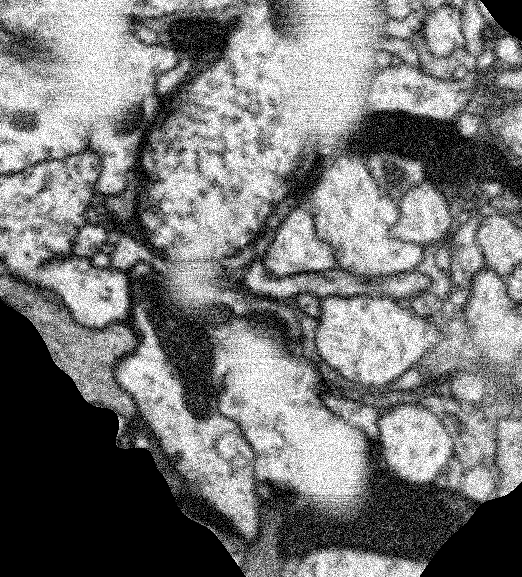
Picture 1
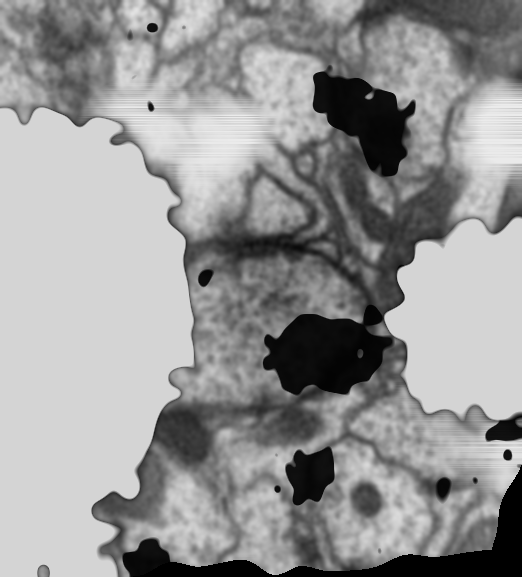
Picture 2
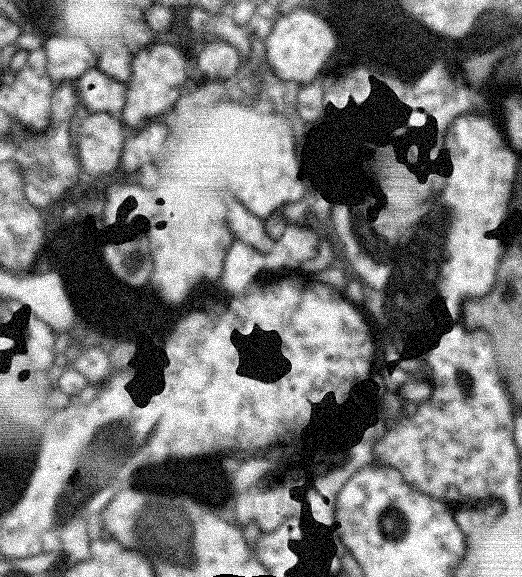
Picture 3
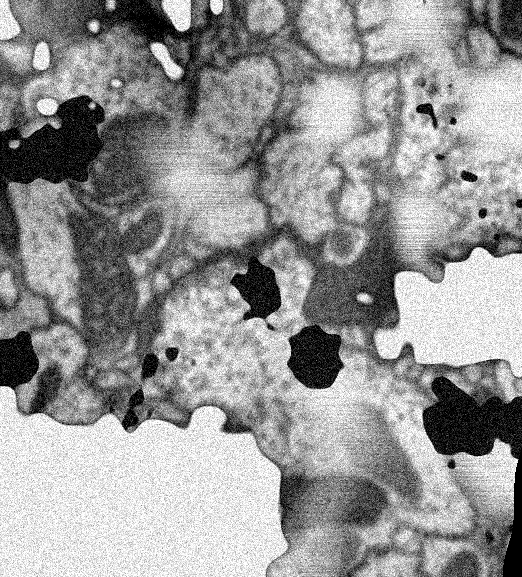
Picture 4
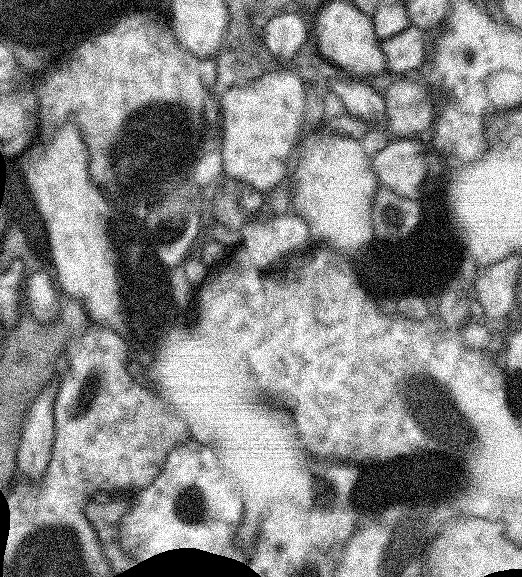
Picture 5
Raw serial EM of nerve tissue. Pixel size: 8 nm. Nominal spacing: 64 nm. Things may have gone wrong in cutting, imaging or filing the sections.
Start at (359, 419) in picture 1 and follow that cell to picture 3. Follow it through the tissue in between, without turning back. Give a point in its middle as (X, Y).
(311, 97)

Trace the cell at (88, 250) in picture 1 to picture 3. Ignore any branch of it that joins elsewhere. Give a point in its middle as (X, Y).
(418, 393)

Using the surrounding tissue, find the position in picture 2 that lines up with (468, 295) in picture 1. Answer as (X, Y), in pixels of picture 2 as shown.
(191, 56)

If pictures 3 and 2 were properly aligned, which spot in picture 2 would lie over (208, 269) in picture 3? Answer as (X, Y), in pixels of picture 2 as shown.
(231, 199)

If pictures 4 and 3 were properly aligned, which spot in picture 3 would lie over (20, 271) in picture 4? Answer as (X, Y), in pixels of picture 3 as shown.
(495, 280)

